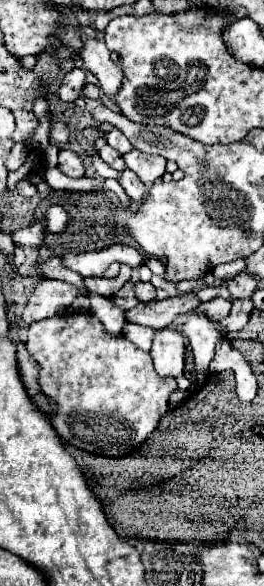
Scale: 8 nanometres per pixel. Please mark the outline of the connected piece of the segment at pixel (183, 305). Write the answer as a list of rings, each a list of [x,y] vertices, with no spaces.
[[[174,297],[174,299],[164,299],[164,301],[152,299],[152,301],[140,301],[136,307],[124,311],[124,317],[128,323],[164,329],[174,319],[190,313],[198,305],[200,301],[196,301],[194,297]]]

